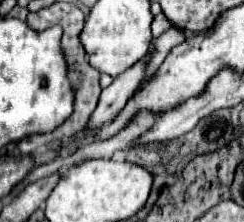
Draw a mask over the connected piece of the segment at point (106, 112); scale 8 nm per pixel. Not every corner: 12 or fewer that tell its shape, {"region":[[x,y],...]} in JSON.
{"region":[[141,59],[109,87],[87,123],[101,129],[119,115],[139,87],[147,59]]}

